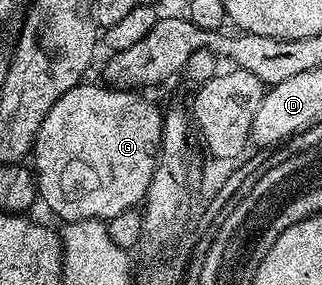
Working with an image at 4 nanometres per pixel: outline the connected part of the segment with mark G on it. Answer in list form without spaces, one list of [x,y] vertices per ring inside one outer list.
[[[83,81],[68,89],[68,93],[48,109],[44,121],[40,121],[32,152],[32,170],[41,202],[46,202],[47,209],[66,223],[85,219],[109,221],[116,213],[135,210],[145,200],[158,160],[163,108],[158,108],[137,90],[115,89],[110,85],[97,87],[90,82]]]

